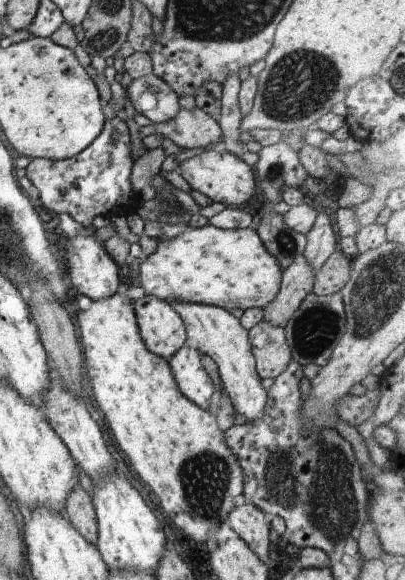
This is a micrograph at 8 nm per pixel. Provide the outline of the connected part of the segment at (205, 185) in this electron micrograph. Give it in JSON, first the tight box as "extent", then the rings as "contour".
{"extent":[178,147,255,206],"contour":[[[221,147],[211,148],[193,156],[178,167],[178,173],[191,185],[191,189],[208,196],[214,203],[226,206],[243,206],[255,194],[255,176],[252,167],[248,166],[239,156],[222,150]]]}

